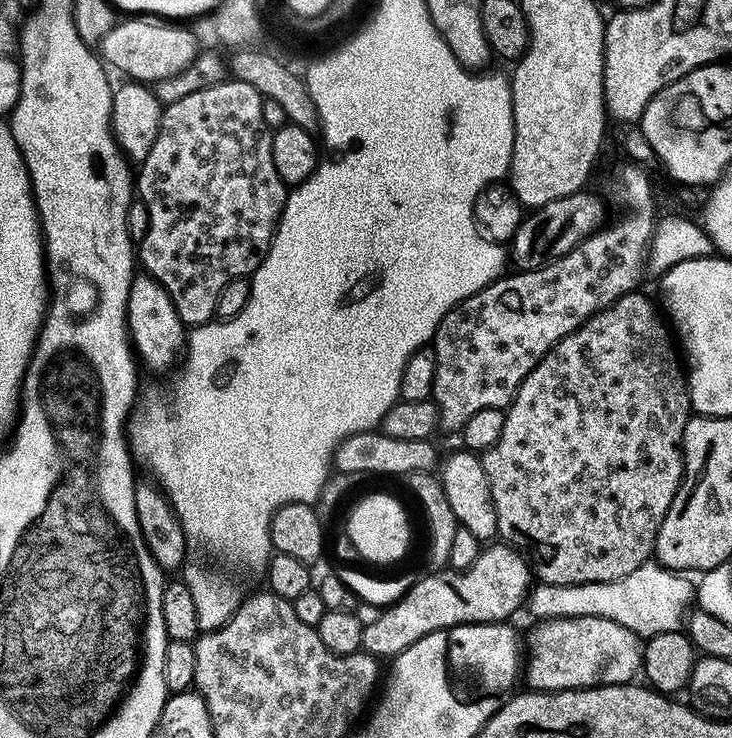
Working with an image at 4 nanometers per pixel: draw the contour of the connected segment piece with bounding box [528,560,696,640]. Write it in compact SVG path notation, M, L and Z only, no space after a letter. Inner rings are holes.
M649 560L625 578L580 584L537 583L529 593L528 607L537 619L558 617L604 617L626 626L641 639L654 634L679 632L695 599L695 583L683 573L670 571ZM691 604L691 606L690 606ZM690 606L690 607L689 607Z

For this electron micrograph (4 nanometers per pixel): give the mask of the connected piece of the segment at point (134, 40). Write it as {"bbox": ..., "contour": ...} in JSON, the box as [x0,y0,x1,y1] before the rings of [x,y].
{"bbox":[98,14,202,81],"contour":[[[136,14],[124,19],[116,23],[106,38],[102,38],[98,52],[109,69],[117,68],[129,81],[168,79],[190,66],[201,51],[202,45],[196,41],[195,34],[188,28],[179,28],[176,25],[179,23],[169,22],[155,14]]]}

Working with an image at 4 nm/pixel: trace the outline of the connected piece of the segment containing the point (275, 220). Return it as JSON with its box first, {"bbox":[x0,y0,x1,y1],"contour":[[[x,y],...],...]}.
{"bbox":[134,78,289,326],"contour":[[[229,78],[221,84],[210,86],[208,89],[197,90],[187,94],[173,104],[167,105],[164,109],[164,117],[158,130],[158,138],[154,138],[154,146],[150,146],[150,154],[139,165],[138,175],[134,180],[134,188],[138,198],[150,210],[150,230],[146,238],[139,241],[138,260],[144,263],[143,271],[153,276],[158,283],[164,287],[166,294],[174,302],[178,310],[178,318],[185,326],[207,324],[216,316],[218,294],[222,286],[231,280],[243,280],[251,277],[252,273],[258,271],[260,263],[266,258],[266,254],[272,245],[272,237],[276,234],[276,226],[280,222],[280,215],[284,212],[284,203],[288,200],[289,189],[284,180],[274,170],[274,154],[272,153],[273,129],[266,126],[266,118],[262,118],[262,106],[265,98],[260,92],[248,82]]]}

